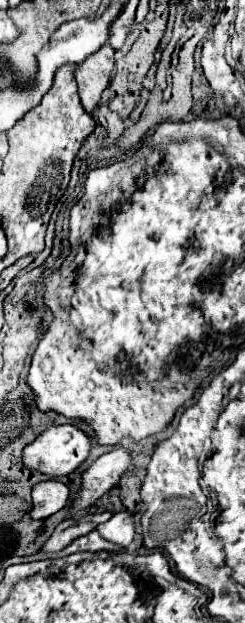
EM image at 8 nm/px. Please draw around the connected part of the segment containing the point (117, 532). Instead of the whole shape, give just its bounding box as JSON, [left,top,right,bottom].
[97,512,135,548]

